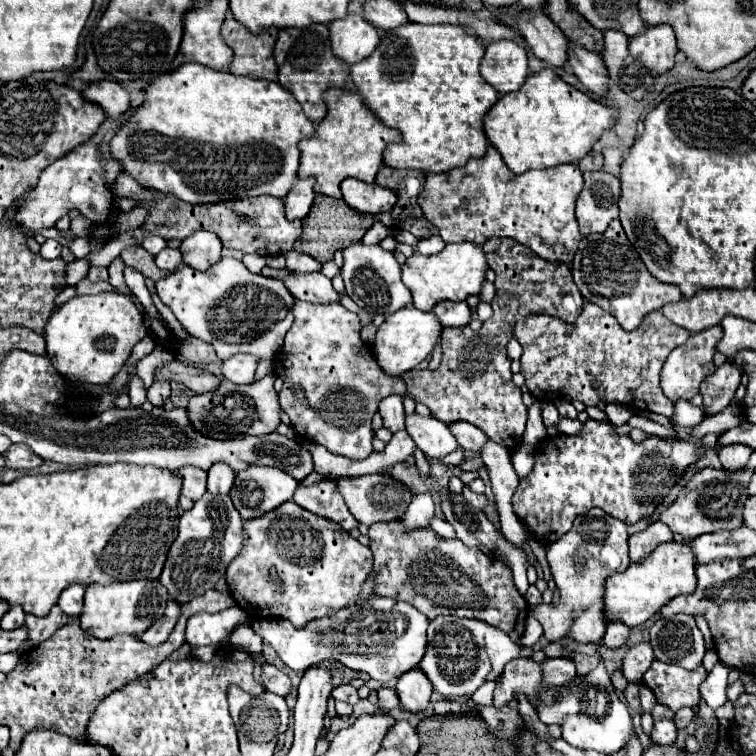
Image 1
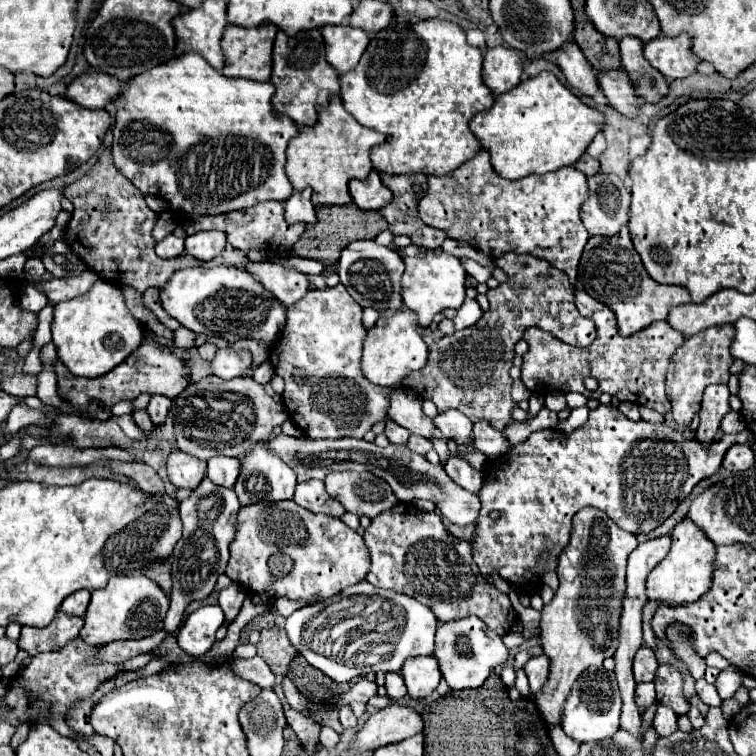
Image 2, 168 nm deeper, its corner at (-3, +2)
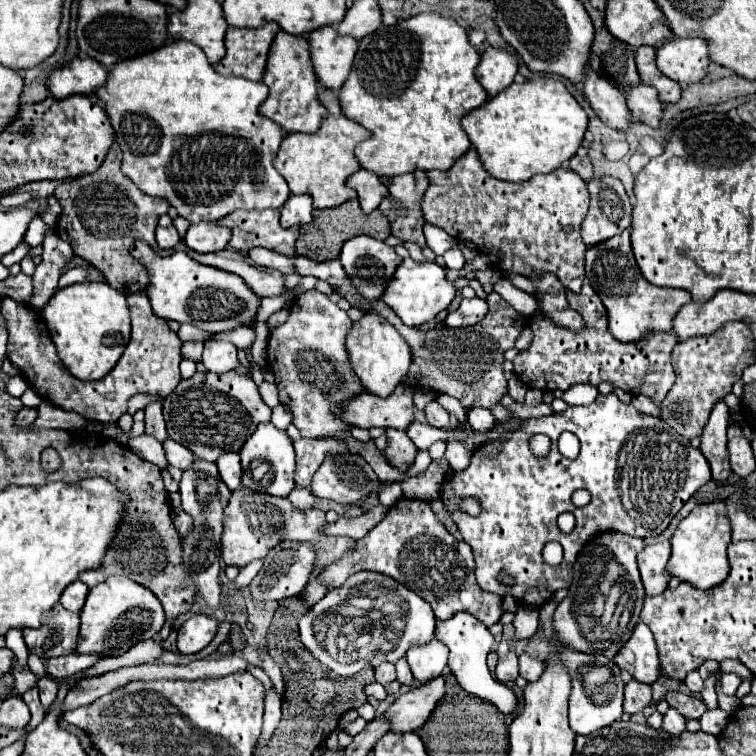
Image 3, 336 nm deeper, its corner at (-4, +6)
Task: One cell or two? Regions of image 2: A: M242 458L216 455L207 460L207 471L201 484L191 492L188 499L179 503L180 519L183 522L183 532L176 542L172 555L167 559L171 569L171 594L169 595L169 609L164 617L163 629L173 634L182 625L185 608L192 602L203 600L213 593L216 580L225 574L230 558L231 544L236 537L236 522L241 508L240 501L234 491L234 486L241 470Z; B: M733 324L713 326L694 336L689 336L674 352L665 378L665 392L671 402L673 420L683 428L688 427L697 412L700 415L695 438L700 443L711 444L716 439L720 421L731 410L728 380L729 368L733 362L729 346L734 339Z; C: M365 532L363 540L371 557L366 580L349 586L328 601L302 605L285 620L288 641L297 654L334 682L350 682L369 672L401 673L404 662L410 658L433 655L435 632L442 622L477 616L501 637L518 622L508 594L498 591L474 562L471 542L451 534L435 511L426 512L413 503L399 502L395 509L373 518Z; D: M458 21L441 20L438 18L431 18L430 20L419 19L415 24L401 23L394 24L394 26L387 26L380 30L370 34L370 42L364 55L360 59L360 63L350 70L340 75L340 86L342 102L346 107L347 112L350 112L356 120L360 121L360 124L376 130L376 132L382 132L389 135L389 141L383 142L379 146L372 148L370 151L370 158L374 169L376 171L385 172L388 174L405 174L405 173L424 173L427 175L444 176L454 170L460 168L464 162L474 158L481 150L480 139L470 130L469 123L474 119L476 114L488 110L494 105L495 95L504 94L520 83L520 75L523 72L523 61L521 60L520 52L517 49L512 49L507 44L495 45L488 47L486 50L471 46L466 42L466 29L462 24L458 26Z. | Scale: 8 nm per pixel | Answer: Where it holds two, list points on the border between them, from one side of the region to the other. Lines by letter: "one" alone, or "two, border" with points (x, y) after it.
A: two, border (205, 477), (213, 483), (232, 488)
B: two, border (725, 384), (710, 383), (703, 390), (699, 412)
C: two, border (365, 580), (368, 580), (377, 587), (394, 589), (411, 595), (423, 603), (439, 622)
D: two, border (484, 50), (482, 53), (481, 77), (483, 83), (494, 95)

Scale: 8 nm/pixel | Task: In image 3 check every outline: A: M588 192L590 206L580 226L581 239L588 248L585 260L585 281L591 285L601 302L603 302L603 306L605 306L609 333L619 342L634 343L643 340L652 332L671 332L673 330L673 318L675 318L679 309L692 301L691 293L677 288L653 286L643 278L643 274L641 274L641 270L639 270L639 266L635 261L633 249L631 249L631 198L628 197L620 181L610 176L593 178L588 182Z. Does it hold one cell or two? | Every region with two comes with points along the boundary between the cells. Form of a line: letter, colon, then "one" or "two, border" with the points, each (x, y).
A: two, border (629, 229), (625, 228), (620, 233), (588, 248)

